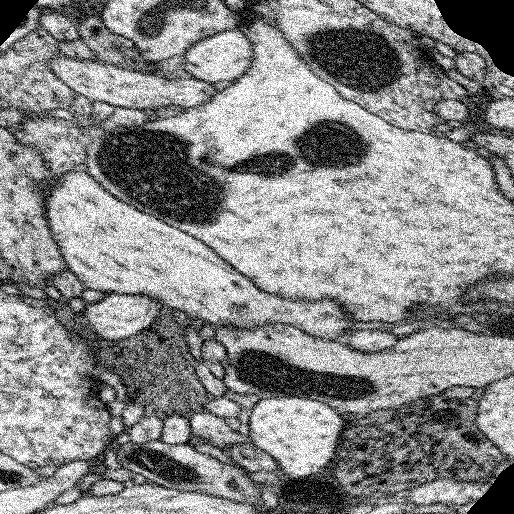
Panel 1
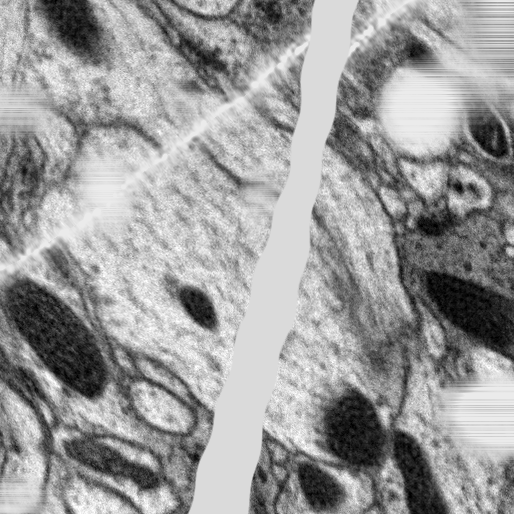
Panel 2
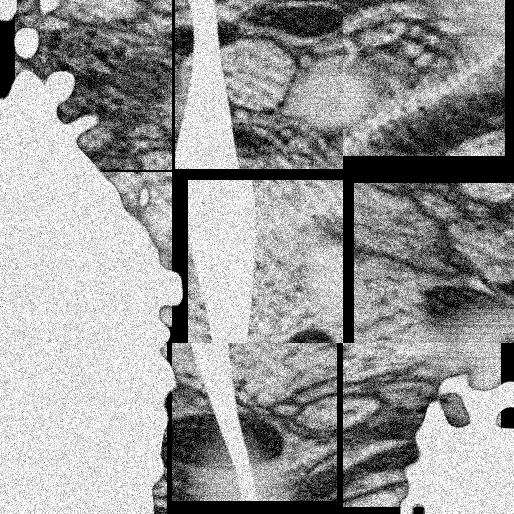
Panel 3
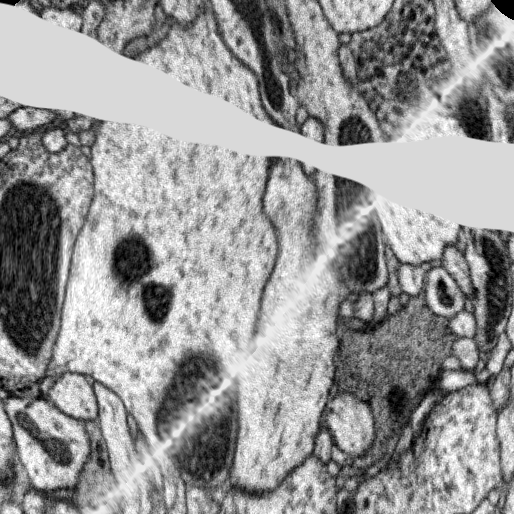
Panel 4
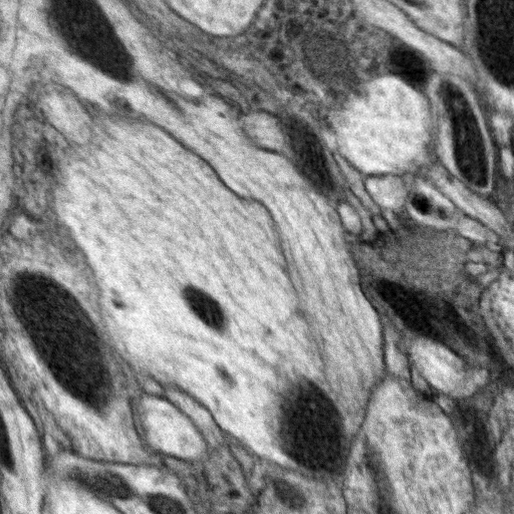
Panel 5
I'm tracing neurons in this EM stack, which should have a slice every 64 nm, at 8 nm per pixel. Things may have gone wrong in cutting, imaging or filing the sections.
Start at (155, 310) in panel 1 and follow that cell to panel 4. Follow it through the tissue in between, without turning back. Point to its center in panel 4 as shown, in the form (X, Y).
(349, 420)

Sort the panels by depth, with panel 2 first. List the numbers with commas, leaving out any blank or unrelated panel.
2, 3, 5, 4, 1

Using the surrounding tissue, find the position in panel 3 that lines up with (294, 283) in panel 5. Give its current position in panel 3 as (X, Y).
(335, 241)

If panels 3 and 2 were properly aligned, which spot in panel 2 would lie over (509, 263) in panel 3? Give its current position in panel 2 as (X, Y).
(427, 427)

